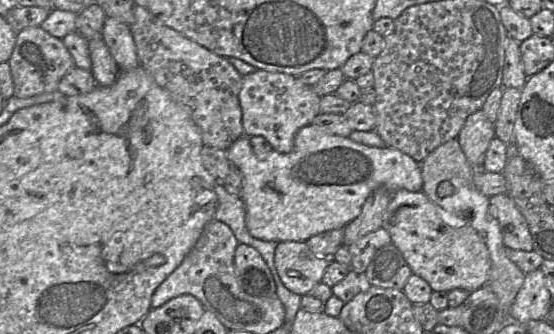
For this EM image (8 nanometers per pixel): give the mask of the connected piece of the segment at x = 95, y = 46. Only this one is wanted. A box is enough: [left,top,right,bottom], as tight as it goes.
[87,38,119,86]

